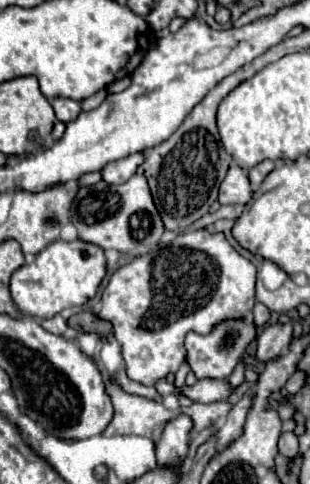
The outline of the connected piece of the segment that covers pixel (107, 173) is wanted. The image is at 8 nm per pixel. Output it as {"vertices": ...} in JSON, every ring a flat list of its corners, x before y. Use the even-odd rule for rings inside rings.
{"vertices":[[138,151,138,155,128,155,126,159,118,159,114,163,108,163,102,169,102,179,106,179,106,183,116,185,116,183,124,183,128,181,136,169,144,163,144,153]]}

